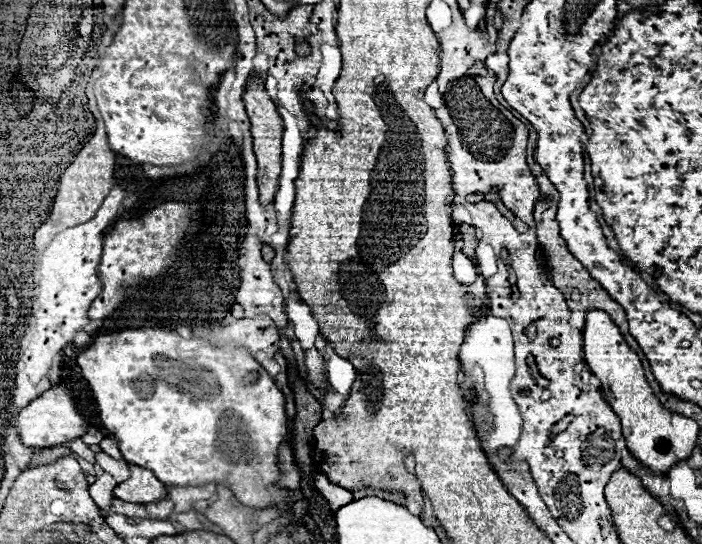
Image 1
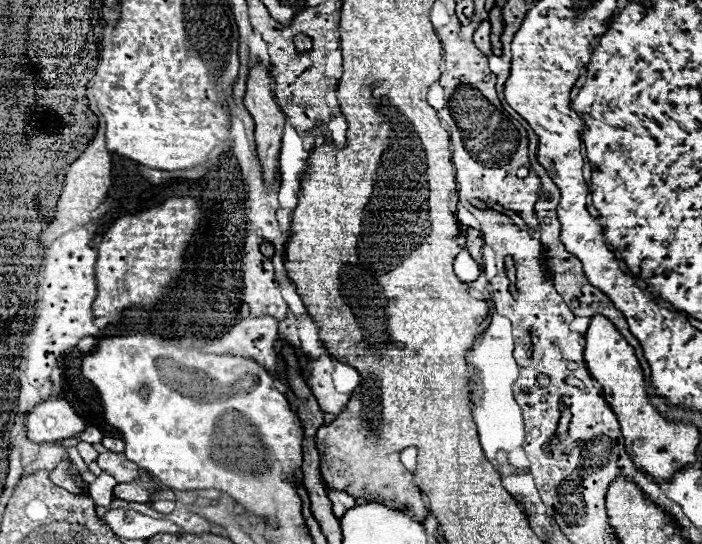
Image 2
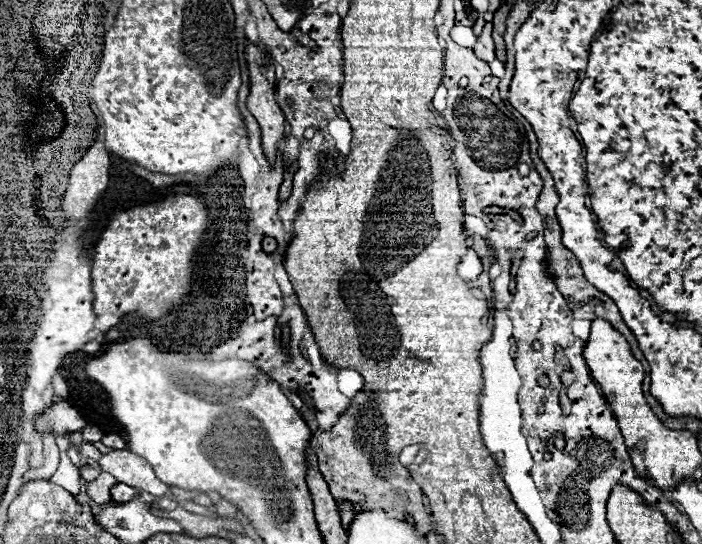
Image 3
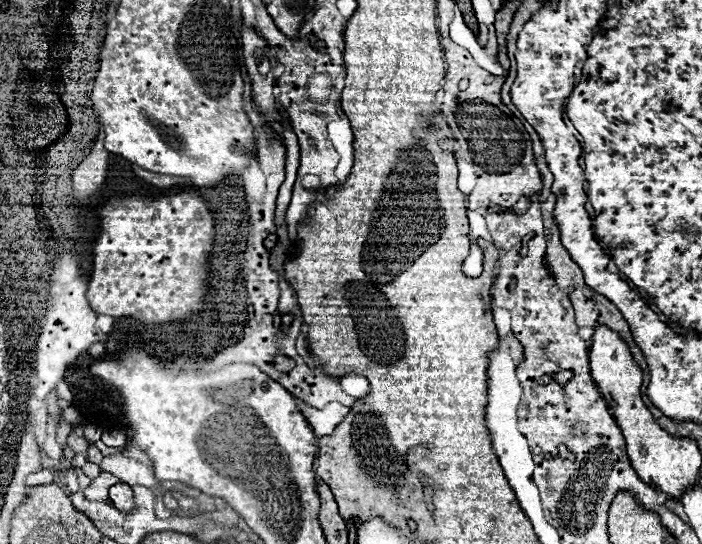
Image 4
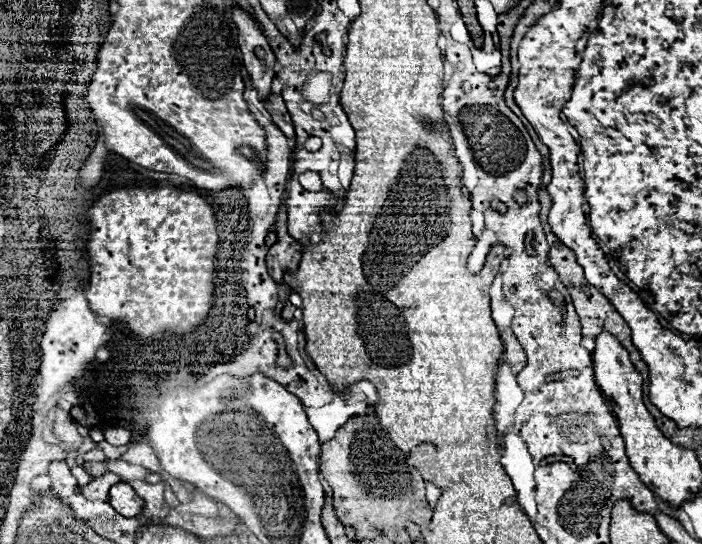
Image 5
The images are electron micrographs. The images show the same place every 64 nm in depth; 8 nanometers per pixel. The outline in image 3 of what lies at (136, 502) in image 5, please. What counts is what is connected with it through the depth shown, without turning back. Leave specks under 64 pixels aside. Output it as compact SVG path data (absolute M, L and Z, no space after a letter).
M116 484L112 488L112 500L118 502L118 504L124 504L124 502L130 502L130 498L136 496L136 490L128 484Z

